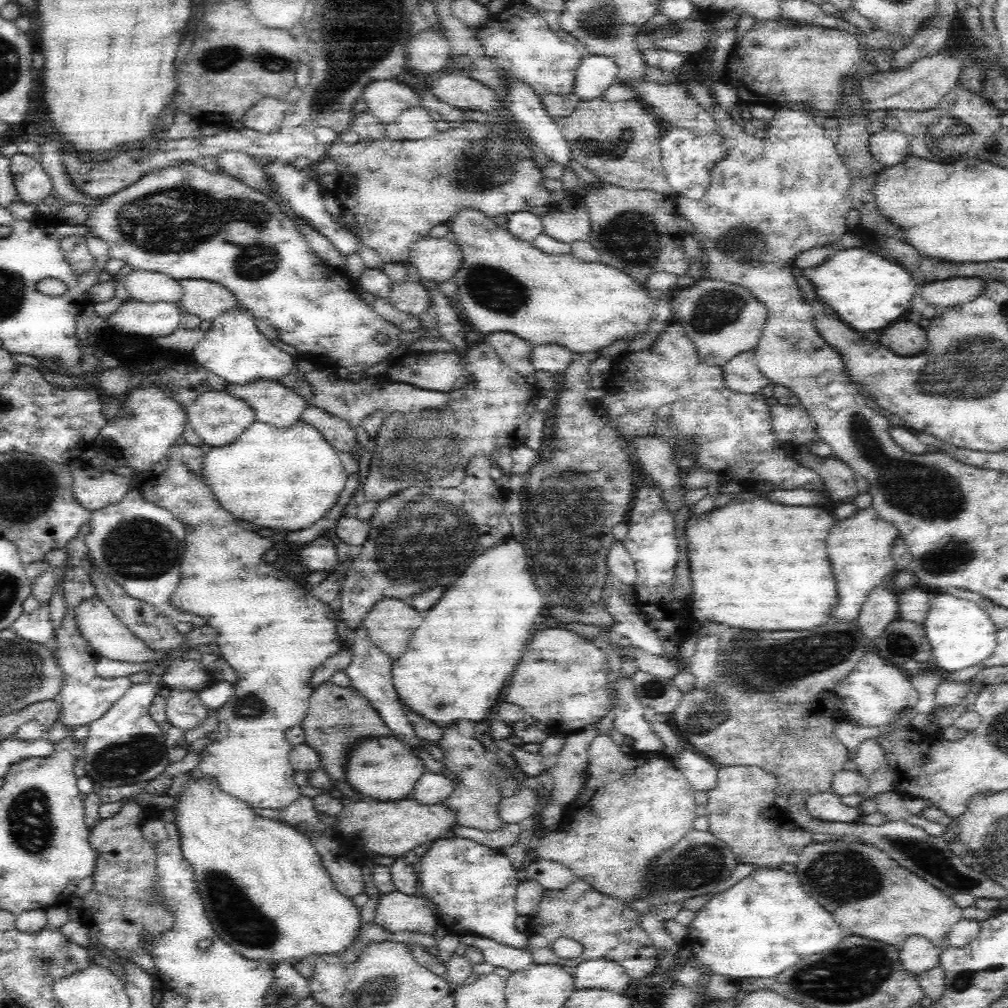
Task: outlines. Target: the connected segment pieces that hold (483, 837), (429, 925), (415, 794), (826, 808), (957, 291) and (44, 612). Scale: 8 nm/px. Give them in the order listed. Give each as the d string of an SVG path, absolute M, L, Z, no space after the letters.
M505 824L502 828L494 830L494 832L484 832L476 828L466 828L460 825L454 826L451 831L454 832L454 838L462 837L473 840L478 844L486 845L500 852L504 850L505 846L514 844L522 832L518 824Z
M395 890L380 896L375 910L375 923L384 930L397 934L433 934L437 920L421 896L408 896Z
M424 773L414 785L409 799L422 805L439 804L450 797L454 789L455 781L451 775Z
M831 790L818 792L806 800L806 810L810 817L824 822L857 823L861 817L856 807L842 804L842 800Z
M978 277L955 278L924 283L922 300L939 310L970 302L982 296L988 280Z
M50 602L39 604L32 613L23 612L14 621L11 629L18 637L28 642L46 646L54 631L50 618Z

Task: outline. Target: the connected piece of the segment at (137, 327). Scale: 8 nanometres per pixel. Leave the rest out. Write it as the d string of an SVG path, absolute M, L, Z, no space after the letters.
M122 300L107 322L114 336L138 335L155 339L176 332L184 314L177 303Z

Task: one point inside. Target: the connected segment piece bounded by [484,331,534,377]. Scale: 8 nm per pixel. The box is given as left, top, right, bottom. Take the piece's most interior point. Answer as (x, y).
(513, 351)

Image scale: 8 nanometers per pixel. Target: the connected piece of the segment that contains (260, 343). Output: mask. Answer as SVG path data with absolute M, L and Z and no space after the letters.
M238 306L229 311L218 316L204 333L203 339L194 346L191 354L196 363L233 387L254 381L278 381L285 374L294 371L294 358L258 331L254 316L248 310Z

